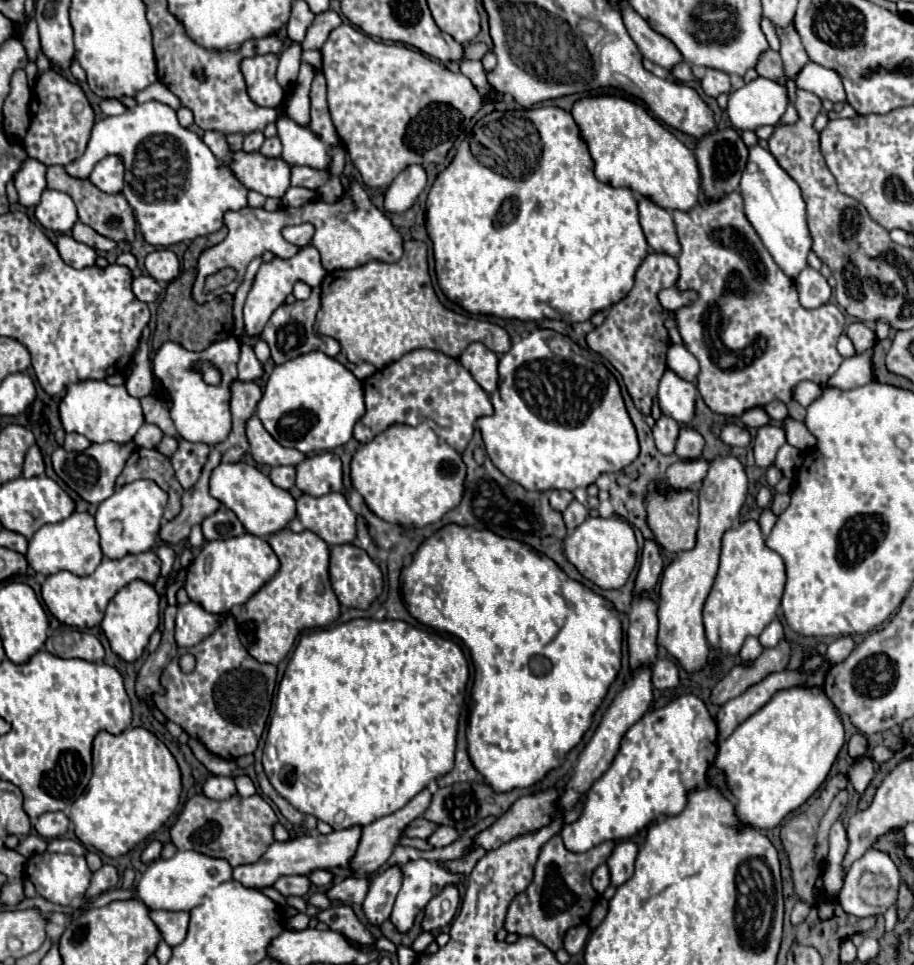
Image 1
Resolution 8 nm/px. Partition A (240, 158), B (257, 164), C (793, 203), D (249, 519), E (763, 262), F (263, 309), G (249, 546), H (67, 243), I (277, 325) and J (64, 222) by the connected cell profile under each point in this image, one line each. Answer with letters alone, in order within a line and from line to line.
A B
C
D
E
F
G
H
I
J

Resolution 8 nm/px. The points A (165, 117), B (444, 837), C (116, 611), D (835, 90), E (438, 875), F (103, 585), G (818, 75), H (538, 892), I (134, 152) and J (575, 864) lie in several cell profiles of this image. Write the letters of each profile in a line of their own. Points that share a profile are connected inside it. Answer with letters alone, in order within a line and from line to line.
A I
B
C
D G
E
F
H J

